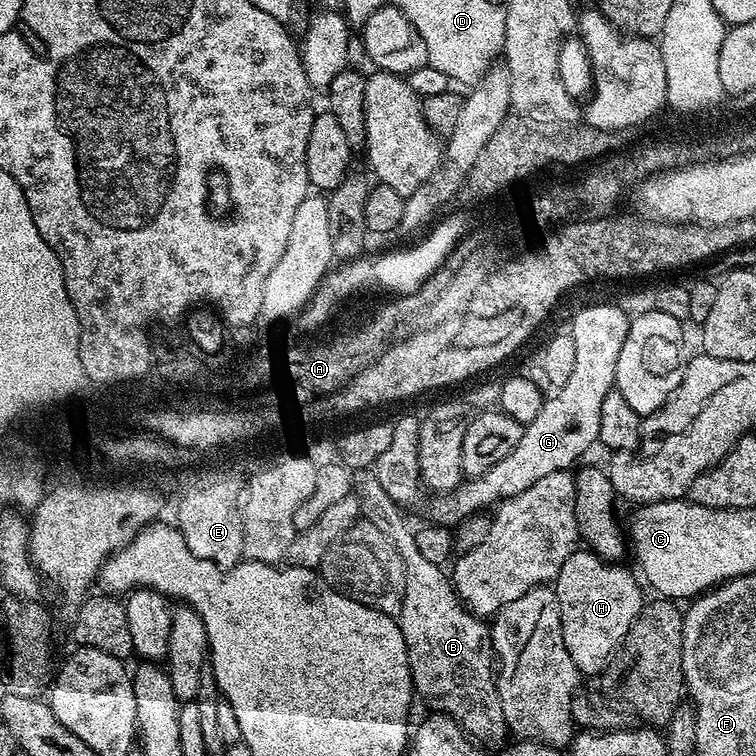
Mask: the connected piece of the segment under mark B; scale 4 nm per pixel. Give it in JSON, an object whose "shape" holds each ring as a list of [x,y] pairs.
{"shape":[[[371,471],[359,473],[354,492],[360,497],[361,517],[378,526],[378,530],[402,558],[405,597],[402,598],[398,623],[406,642],[415,695],[419,699],[421,696],[432,712],[441,712],[457,720],[460,729],[467,732],[477,745],[485,749],[499,749],[509,739],[510,733],[496,689],[489,625],[464,606],[452,587],[449,573],[418,551],[416,533],[411,527],[408,529],[400,513],[403,512],[401,505],[394,503],[390,494],[382,490],[382,482],[375,480]]]}

